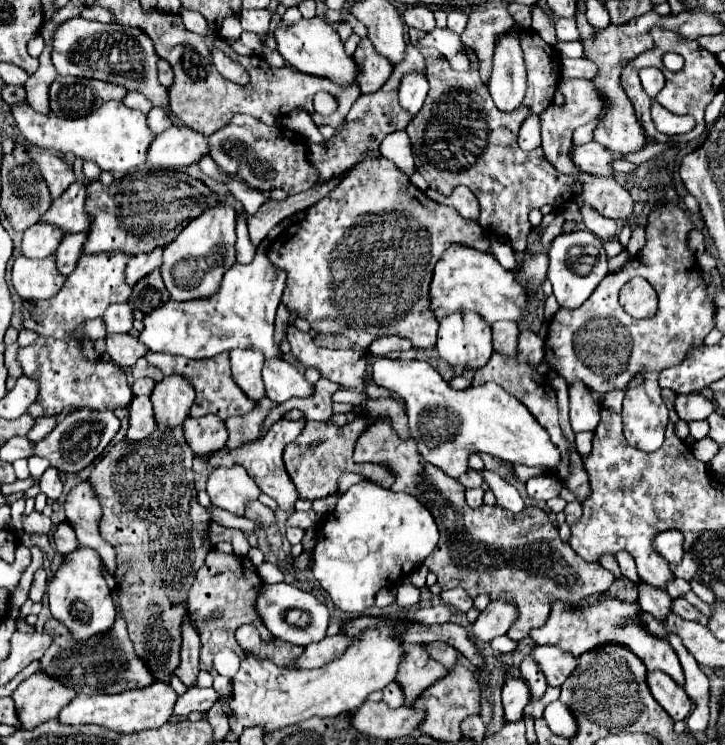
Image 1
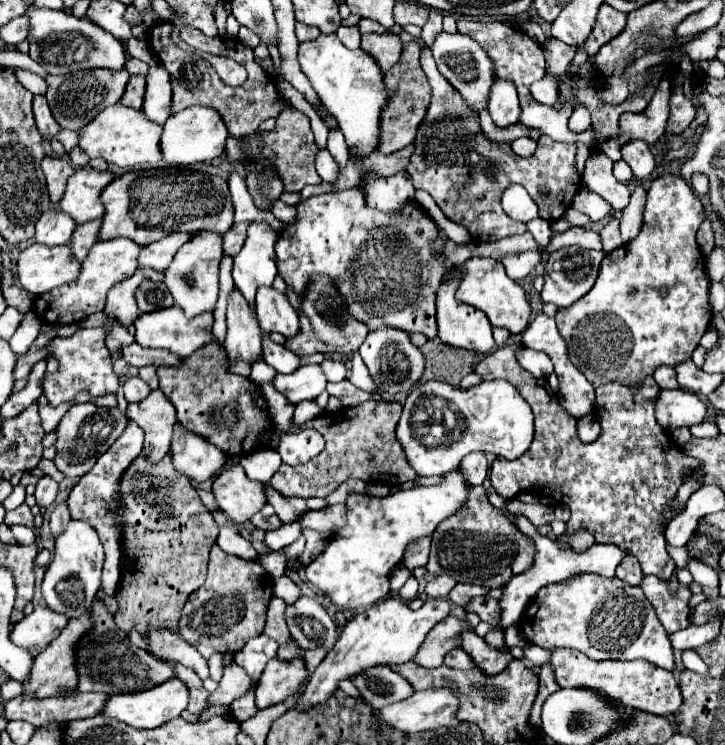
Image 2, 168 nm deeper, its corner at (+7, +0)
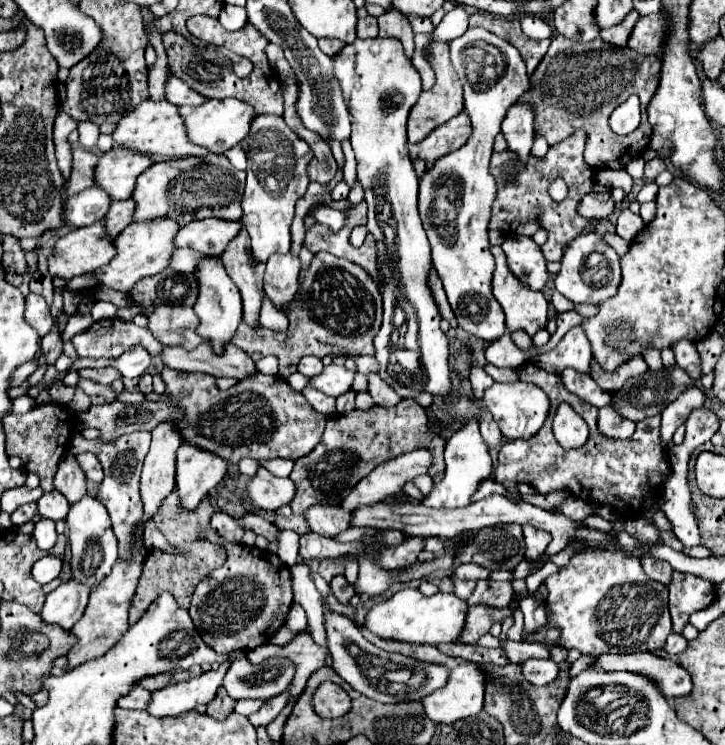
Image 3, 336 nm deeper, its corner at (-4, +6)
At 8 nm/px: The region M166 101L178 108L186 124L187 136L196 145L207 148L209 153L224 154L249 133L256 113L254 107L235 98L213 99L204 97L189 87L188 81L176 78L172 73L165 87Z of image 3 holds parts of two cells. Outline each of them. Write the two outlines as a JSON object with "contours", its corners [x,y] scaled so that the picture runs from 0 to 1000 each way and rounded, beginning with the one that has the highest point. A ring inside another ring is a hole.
{"contours":[[[[237,98],[233,99],[233,107],[228,117],[229,136],[239,138],[244,145],[251,141],[280,142],[290,136],[290,130],[281,130],[268,119],[261,117],[259,109],[243,105]]],[[[290,132],[290,136],[280,142],[251,141],[246,149],[257,166],[261,188],[286,199],[288,205],[298,207],[309,207],[313,200],[331,193],[331,189],[343,179],[348,162],[353,157],[349,142],[324,132]]]]}

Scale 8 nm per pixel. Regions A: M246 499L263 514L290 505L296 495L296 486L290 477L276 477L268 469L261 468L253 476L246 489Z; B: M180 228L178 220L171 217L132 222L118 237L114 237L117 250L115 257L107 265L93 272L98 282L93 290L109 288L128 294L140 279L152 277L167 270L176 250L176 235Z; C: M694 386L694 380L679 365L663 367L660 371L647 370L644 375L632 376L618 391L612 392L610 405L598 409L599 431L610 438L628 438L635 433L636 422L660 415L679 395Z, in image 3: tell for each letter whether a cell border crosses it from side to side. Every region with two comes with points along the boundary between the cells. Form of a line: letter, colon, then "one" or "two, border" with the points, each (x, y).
A: one
B: one
C: two, border (610, 404), (619, 414), (635, 422)

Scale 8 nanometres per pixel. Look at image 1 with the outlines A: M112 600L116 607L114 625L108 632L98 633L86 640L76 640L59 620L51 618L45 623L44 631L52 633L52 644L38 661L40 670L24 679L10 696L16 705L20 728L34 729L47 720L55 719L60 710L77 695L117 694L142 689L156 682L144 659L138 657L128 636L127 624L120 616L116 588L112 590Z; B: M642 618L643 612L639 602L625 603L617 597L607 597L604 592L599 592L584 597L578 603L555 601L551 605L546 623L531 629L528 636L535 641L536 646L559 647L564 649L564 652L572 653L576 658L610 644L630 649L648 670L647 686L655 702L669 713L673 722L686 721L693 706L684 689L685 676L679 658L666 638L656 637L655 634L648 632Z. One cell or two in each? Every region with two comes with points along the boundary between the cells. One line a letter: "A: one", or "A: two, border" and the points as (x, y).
A: two, border (40, 670), (72, 688), (77, 694)
B: two, border (648, 671), (664, 671), (676, 683), (683, 686)

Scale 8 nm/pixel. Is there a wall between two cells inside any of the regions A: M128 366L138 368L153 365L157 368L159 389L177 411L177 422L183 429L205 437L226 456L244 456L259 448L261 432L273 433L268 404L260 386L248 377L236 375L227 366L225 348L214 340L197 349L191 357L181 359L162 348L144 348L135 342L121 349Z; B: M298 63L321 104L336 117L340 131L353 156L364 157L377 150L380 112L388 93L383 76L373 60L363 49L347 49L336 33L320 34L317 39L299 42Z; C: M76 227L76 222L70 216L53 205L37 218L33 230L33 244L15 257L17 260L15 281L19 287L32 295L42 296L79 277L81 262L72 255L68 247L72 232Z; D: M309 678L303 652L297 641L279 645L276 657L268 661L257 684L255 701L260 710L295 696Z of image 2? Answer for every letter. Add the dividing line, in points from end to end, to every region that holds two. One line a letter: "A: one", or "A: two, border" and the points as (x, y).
A: two, border (181, 360), (175, 364), (159, 364), (156, 367)
B: one
C: two, border (33, 244), (46, 244), (48, 246), (67, 244)
D: two, border (301, 652), (287, 660), (275, 657)

